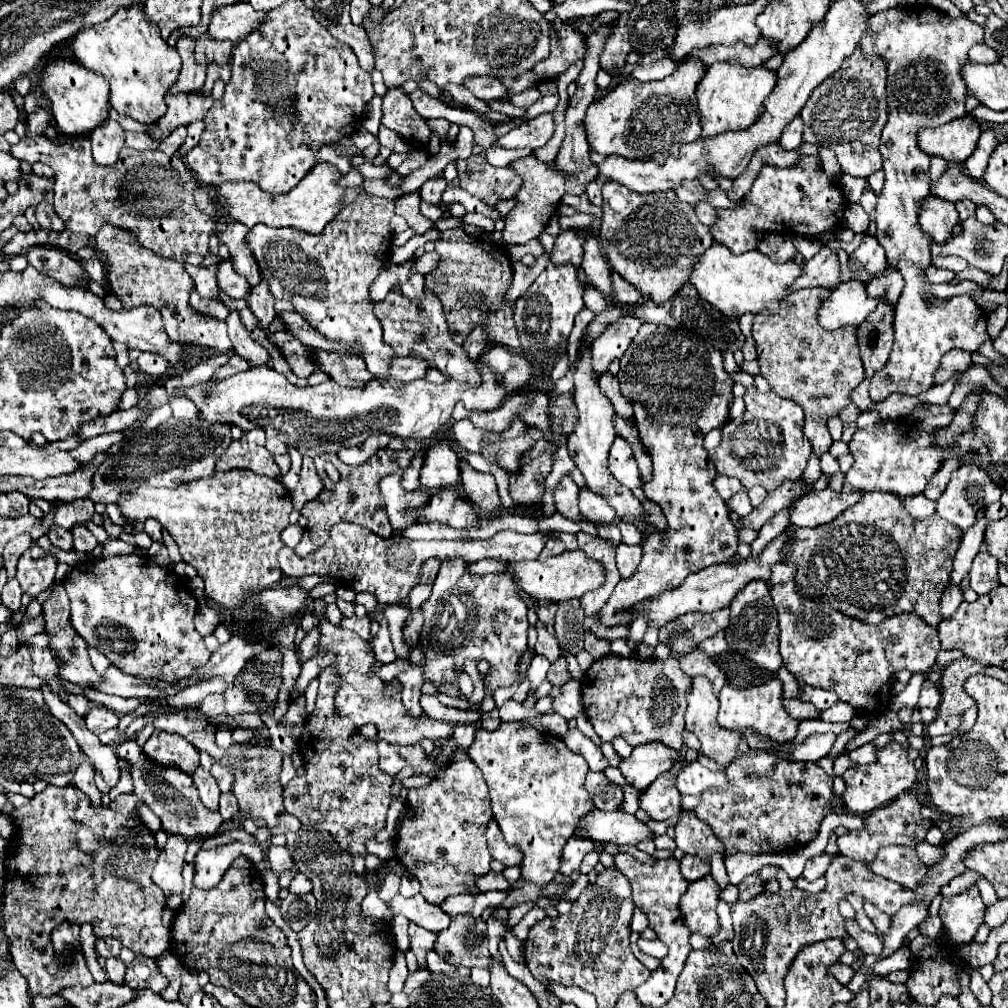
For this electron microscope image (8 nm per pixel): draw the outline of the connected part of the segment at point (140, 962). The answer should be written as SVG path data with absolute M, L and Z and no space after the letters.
M137 955L129 969L127 969L127 977L125 977L125 985L139 991L139 989L151 989L155 993L161 993L161 989L167 987L167 979L161 975L161 971L157 969L155 961L143 955Z

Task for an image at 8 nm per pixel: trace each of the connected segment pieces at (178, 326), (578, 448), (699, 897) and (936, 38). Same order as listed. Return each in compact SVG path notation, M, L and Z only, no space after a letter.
M103 225L95 235L95 241L97 241L97 249L109 259L107 271L109 271L111 291L121 299L123 307L139 307L141 303L153 305L161 311L169 337L175 337L177 341L183 339L193 347L209 347L217 353L235 355L233 345L227 337L225 321L219 321L215 317L191 309L189 293L193 289L193 279L183 269L183 263L151 253L149 249L139 245L133 233L115 229L115 225Z
M589 349L583 351L583 357L579 361L579 367L575 371L575 405L579 409L579 421L575 431L571 433L571 437L567 439L567 449L571 459L577 463L579 471L583 473L587 487L601 495L617 513L617 517L629 515L639 519L643 505L639 503L639 499L635 499L635 495L629 489L623 489L623 485L619 485L619 481L615 481L615 477L611 477L609 465L607 465L607 457L609 457L609 449L617 437L615 427L613 427L613 417L615 417L615 409L611 405L611 401L599 391L597 379L593 369L591 369L591 353Z
M711 875L689 885L687 893L681 899L681 913L691 931L697 931L705 937L713 937L719 933L719 917L715 913L719 893L721 889Z
M925 3L905 5L899 9L887 9L879 11L869 19L869 31L863 33L861 39L863 53L885 57L887 63L887 105L889 105L889 117L887 125L881 133L881 159L883 159L883 171L885 171L885 185L877 201L877 241L883 245L887 261L895 265L901 275L905 277L905 289L895 305L895 343L893 351L889 355L889 361L881 371L875 373L869 387L869 397L873 401L883 401L891 393L905 393L905 395L919 395L933 387L933 373L939 367L941 357L951 349L963 349L963 351L977 351L981 343L985 343L989 337L987 333L987 317L975 303L971 295L957 295L951 297L947 303L941 299L929 297L929 281L925 277L925 267L931 265L931 243L925 239L925 233L919 229L917 213L919 203L929 195L931 179L929 179L929 155L923 153L917 147L917 131L919 125L943 125L947 121L953 121L955 117L965 115L965 89L963 81L959 81L959 65L967 59L967 51L975 43L983 43L983 27L977 23L971 23L965 15L953 19L947 13L933 9Z

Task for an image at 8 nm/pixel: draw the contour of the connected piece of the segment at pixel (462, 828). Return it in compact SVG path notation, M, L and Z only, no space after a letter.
M455 757L455 765L427 787L409 789L407 817L395 837L395 855L419 879L421 895L429 903L441 905L449 895L461 891L481 893L475 879L491 871L491 855L485 843L485 827L491 817L487 783L469 757Z

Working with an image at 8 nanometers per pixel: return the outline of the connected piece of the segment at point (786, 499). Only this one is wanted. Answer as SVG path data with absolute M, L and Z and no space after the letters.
M801 479L795 481L795 485L791 485L791 481L787 481L787 485L779 485L779 489L769 491L767 499L753 509L747 517L741 517L741 525L747 529L755 529L759 531L763 523L767 523L777 511L781 511L783 507L787 507L795 497L799 497L801 493L809 493L813 487L807 487Z

